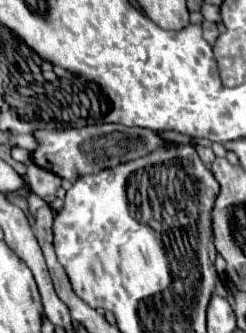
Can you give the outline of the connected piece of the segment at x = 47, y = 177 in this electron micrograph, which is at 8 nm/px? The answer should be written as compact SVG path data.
M31 163L27 167L27 181L29 181L33 193L43 199L53 197L57 193L57 189L61 187L61 177L53 175L51 171L47 171L35 163Z

